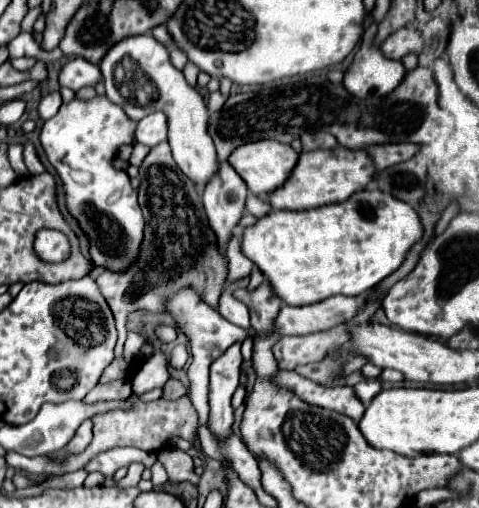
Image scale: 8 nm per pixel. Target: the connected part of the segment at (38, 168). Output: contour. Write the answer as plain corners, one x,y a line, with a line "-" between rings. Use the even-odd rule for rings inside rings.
31,143
25,145
25,165
27,165
27,169
29,169
31,173
35,173
35,175
45,171
45,167
41,165
41,161
39,161
39,157
37,157
37,153
35,153
35,147
33,147

